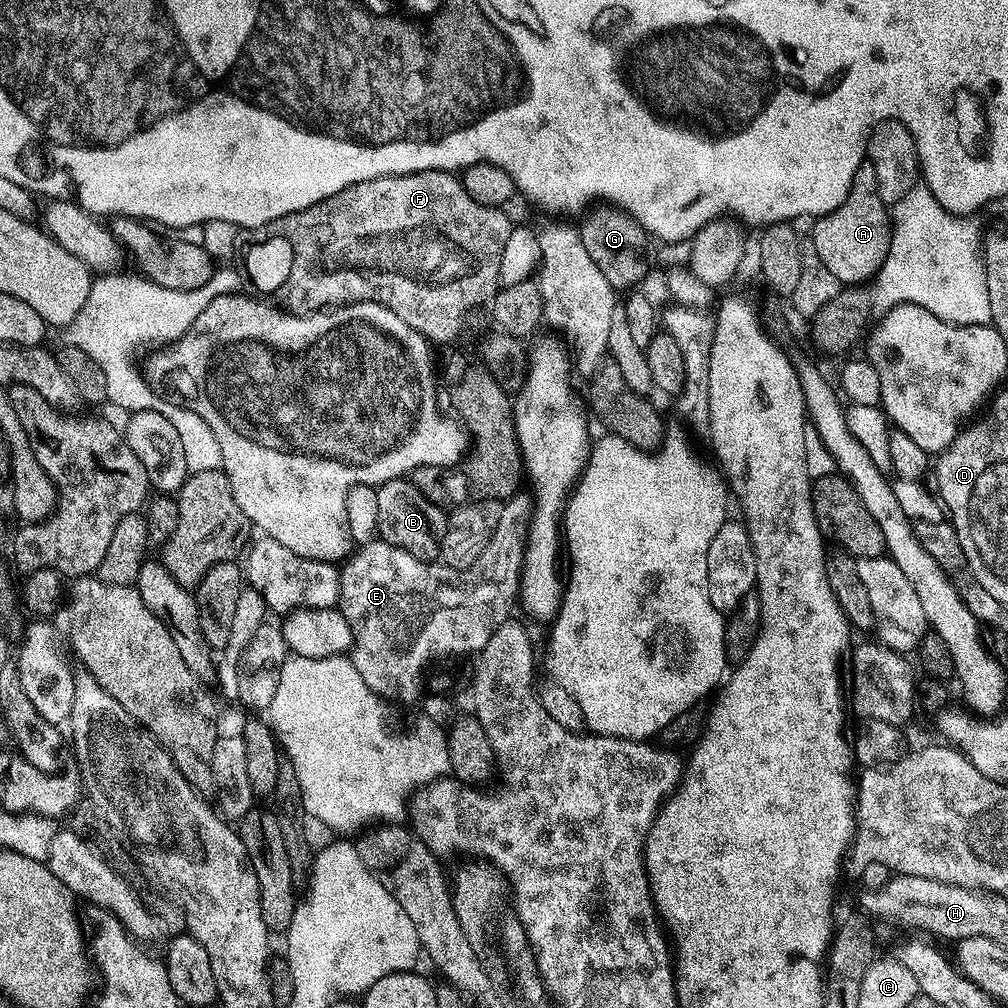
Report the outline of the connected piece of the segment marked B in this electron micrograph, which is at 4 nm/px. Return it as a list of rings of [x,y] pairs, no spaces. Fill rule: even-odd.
[[[411,479],[388,480],[376,488],[378,494],[377,529],[379,539],[398,546],[414,558],[436,562],[440,560],[440,546],[444,543],[444,530],[448,516],[439,504],[430,502],[422,490],[412,485]]]

